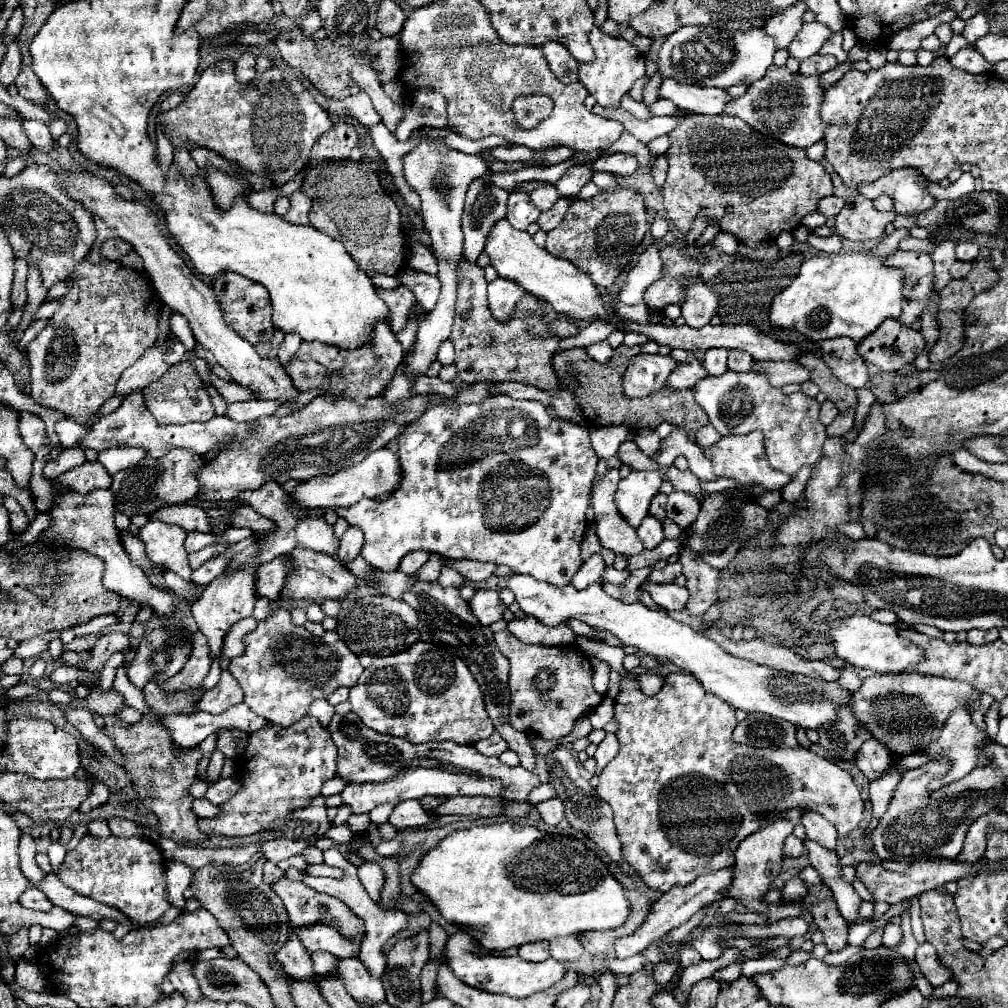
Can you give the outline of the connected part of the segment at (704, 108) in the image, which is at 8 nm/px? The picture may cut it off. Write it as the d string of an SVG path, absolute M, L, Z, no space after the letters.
M675 80L661 82L661 98L671 100L681 110L689 110L695 114L713 114L713 116L723 114L727 104L733 102L733 98L723 88L701 88L701 86L679 84Z

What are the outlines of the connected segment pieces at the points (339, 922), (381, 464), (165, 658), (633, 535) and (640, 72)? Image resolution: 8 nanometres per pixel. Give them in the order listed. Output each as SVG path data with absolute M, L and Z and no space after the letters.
M279 880L273 884L273 890L279 894L279 898L283 900L289 918L291 918L291 926L297 928L297 924L335 924L341 932L347 932L347 936L361 936L359 944L365 940L365 928L363 922L337 898L327 896L327 894L319 894L317 890L301 884L301 882L291 882L291 880Z
M381 448L371 452L363 462L339 470L337 474L317 474L309 480L303 480L297 484L295 490L289 492L289 498L299 504L299 506L307 506L307 508L323 508L323 506L333 506L333 508L349 508L353 504L357 504L361 498L377 498L385 492L395 492L395 488L399 488L401 484L401 464L399 464L399 456L395 452L391 452L389 448Z
M155 628L141 638L137 656L129 666L129 680L143 688L149 682L165 682L187 662L189 646L171 628Z
M611 468L607 474L595 482L591 492L591 506L595 510L595 530L601 544L615 554L633 556L643 552L643 542L639 540L635 528L631 528L615 508L613 496L617 490L617 482L621 480L619 470Z
M593 28L589 34L589 42L595 50L595 60L589 64L579 64L579 82L587 88L587 92L601 104L601 106L619 106L621 96L625 96L633 82L645 76L645 62L643 56L637 52L633 44L627 40L617 40L605 34L601 28Z

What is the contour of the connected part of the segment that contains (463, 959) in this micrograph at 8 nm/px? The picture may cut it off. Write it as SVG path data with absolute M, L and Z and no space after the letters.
M457 932L457 934L451 934L447 938L443 956L445 956L449 968L453 970L453 974L461 982L465 982L465 984L469 984L473 988L485 990L485 992L505 994L505 996L513 996L513 998L527 998L527 996L531 996L535 992L547 990L549 986L559 982L567 972L567 966L563 962L557 962L555 958L547 958L545 962L535 964L535 962L527 962L527 960L523 960L519 956L505 958L505 956L479 954L477 946L473 944L473 938L469 934L465 934L465 932Z

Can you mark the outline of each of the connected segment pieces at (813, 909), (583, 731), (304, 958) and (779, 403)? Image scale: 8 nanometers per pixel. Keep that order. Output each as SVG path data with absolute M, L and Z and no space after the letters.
M833 898L819 900L807 906L817 928L823 932L823 944L829 952L839 952L848 945L847 935L849 925L842 917Z
M581 716L579 720L577 720L577 724L575 724L575 728L571 730L571 734L569 736L565 736L563 738L559 738L556 742L560 745L562 744L571 744L573 740L579 740L579 738L585 738L589 732L593 730L593 726L591 726L591 722L589 722L589 718L587 716Z
M291 930L291 938L289 942L279 950L279 960L281 968L289 974L289 976L299 976L299 980L311 980L315 984L317 980L317 972L313 970L313 960L311 954L299 944L297 932Z
M725 372L723 376L707 376L693 386L697 404L707 412L711 424L721 436L747 434L761 430L765 434L765 452L775 470L795 478L803 464L815 464L823 456L823 442L827 438L825 426L819 420L819 402L811 402L803 392L783 394L773 388L763 374L757 372Z

